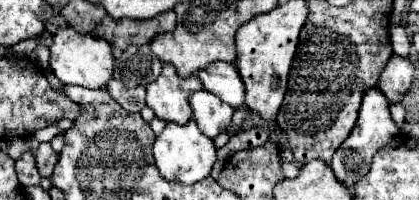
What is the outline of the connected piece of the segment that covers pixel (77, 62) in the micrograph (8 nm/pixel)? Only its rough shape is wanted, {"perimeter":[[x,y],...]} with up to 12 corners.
{"perimeter":[[58,28],[50,66],[62,84],[102,88],[112,78],[112,44]]}

